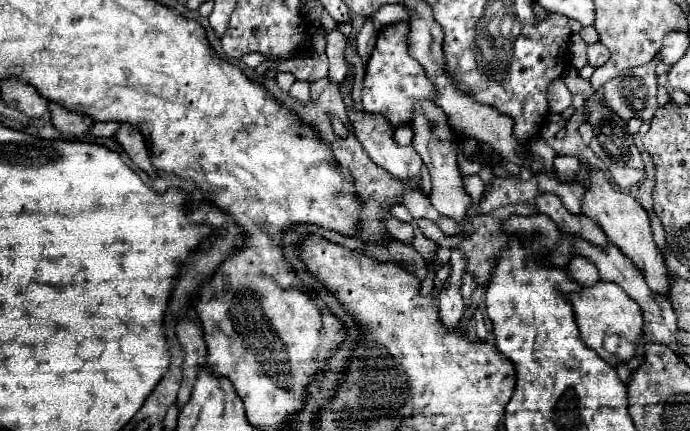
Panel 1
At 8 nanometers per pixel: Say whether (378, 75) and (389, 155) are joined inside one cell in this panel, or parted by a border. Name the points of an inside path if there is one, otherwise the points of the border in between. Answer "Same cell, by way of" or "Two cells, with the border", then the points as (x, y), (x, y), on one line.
Two cells, with the border (364, 111), (369, 112), (370, 114), (381, 114), (394, 128)

